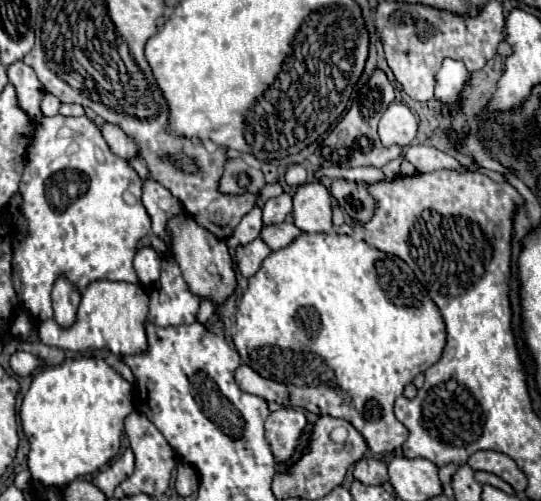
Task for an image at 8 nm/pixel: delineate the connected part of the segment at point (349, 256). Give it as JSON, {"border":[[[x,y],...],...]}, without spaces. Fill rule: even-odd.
{"border":[[[303,232],[287,248],[271,252],[267,256],[267,260],[263,260],[259,272],[249,278],[249,286],[237,304],[233,344],[241,356],[243,364],[251,366],[263,378],[277,380],[277,382],[283,382],[287,386],[289,406],[299,406],[299,408],[305,408],[305,410],[315,412],[315,414],[329,414],[335,418],[349,420],[365,436],[369,450],[375,454],[383,454],[383,452],[395,452],[409,436],[407,428],[401,422],[397,422],[397,418],[393,416],[393,402],[397,396],[403,394],[403,388],[409,382],[413,382],[413,378],[419,372],[425,372],[431,364],[435,364],[439,360],[443,346],[445,346],[445,324],[443,324],[443,318],[441,318],[437,306],[427,296],[425,288],[419,284],[419,280],[415,278],[415,274],[411,272],[411,268],[403,260],[391,258],[385,252],[379,252],[377,248],[369,248],[363,240],[355,240],[351,236]]]}

